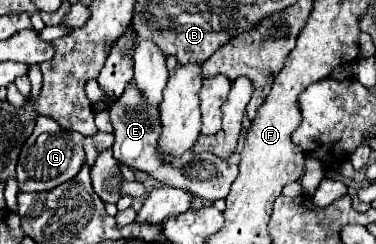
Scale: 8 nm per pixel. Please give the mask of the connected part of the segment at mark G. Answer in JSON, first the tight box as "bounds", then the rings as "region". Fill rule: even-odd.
{"bounds":[17,117,85,193],"region":[[[37,117],[37,125],[33,135],[25,141],[19,163],[17,163],[17,181],[21,193],[39,193],[55,189],[57,185],[73,179],[85,161],[83,151],[83,137],[79,133],[63,131],[55,121],[49,117]]]}

